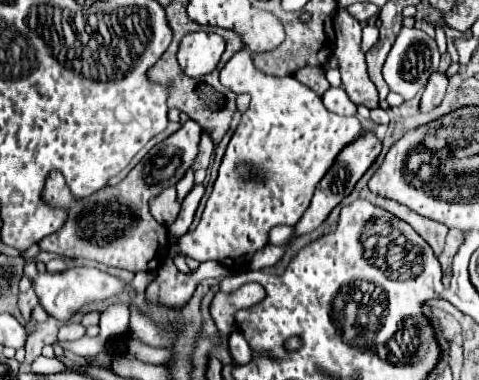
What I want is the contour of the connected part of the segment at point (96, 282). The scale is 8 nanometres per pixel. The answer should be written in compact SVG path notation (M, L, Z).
M27 249L25 251L25 275L29 275L33 279L35 293L39 297L41 305L45 307L45 311L63 323L69 321L85 303L99 301L99 299L105 299L111 295L119 295L125 289L123 281L119 281L117 277L111 277L105 271L95 269L95 267L73 267L73 269L67 269L61 273L37 273L33 259L35 259L35 249Z

